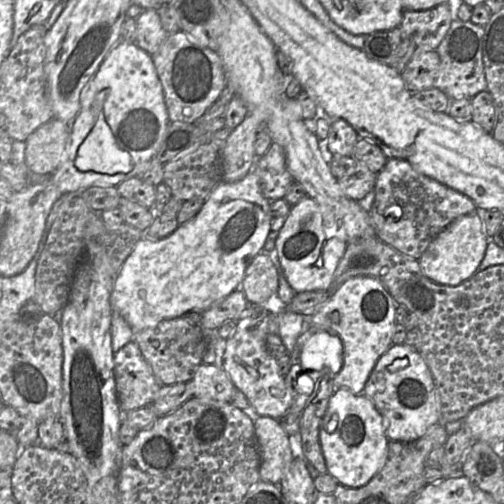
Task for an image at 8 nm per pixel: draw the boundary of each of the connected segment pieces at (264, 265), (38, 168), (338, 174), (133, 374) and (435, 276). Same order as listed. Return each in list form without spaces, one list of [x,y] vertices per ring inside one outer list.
[[[263,250],[248,265],[239,289],[250,305],[260,305],[277,293],[278,285],[279,272],[269,252]]]
[[[57,118],[31,133],[25,148],[25,160],[30,173],[53,174],[61,161],[68,137],[68,125]]]
[[[333,155],[329,166],[348,198],[359,201],[370,191],[374,191],[377,174],[354,156]]]
[[[134,340],[114,353],[114,375],[123,412],[149,407],[162,386]]]
[[[477,210],[462,216],[443,229],[431,241],[418,259],[423,274],[432,282],[444,286],[457,286],[471,278],[485,255],[490,241],[484,232],[483,223]]]

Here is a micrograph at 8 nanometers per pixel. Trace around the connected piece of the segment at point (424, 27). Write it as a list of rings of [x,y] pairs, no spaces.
[[[447,3],[427,10],[408,11],[404,14],[400,30],[402,38],[412,40],[416,48],[436,50],[453,21]]]

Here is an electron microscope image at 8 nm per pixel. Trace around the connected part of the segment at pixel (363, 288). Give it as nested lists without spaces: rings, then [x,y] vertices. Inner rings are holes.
[[[357,276],[346,280],[335,289],[329,299],[309,317],[311,331],[326,331],[339,337],[343,345],[343,365],[341,370],[332,375],[336,389],[347,389],[354,395],[363,393],[365,384],[377,360],[392,345],[392,335],[395,328],[396,303],[384,285],[369,276]]]

